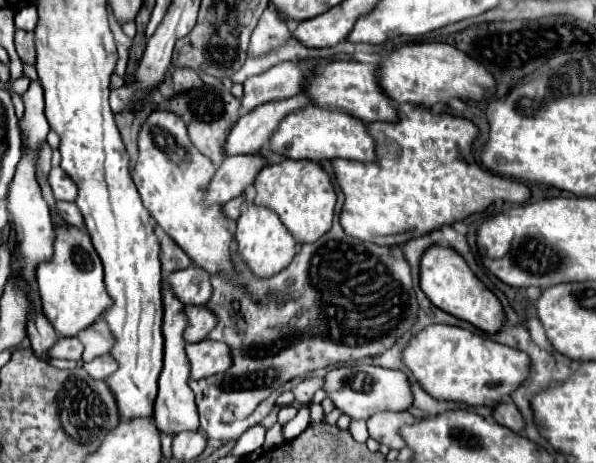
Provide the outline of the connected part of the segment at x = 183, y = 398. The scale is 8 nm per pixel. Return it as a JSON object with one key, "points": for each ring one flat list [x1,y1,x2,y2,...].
{"points":[[163,279,161,281,161,293,163,293,163,339,165,339,165,349,163,349,163,371,159,375,159,393,155,399,155,423,159,427,161,433,167,435,177,435,181,431,191,431,191,429,199,429,199,415,197,415,197,407,195,407,195,399,193,399,193,391,189,387,189,373,191,373,191,365,187,363,187,355,185,355,185,339,183,339,183,331,187,327,187,315,185,315,185,305,175,297,175,293,171,291,171,285]]}

